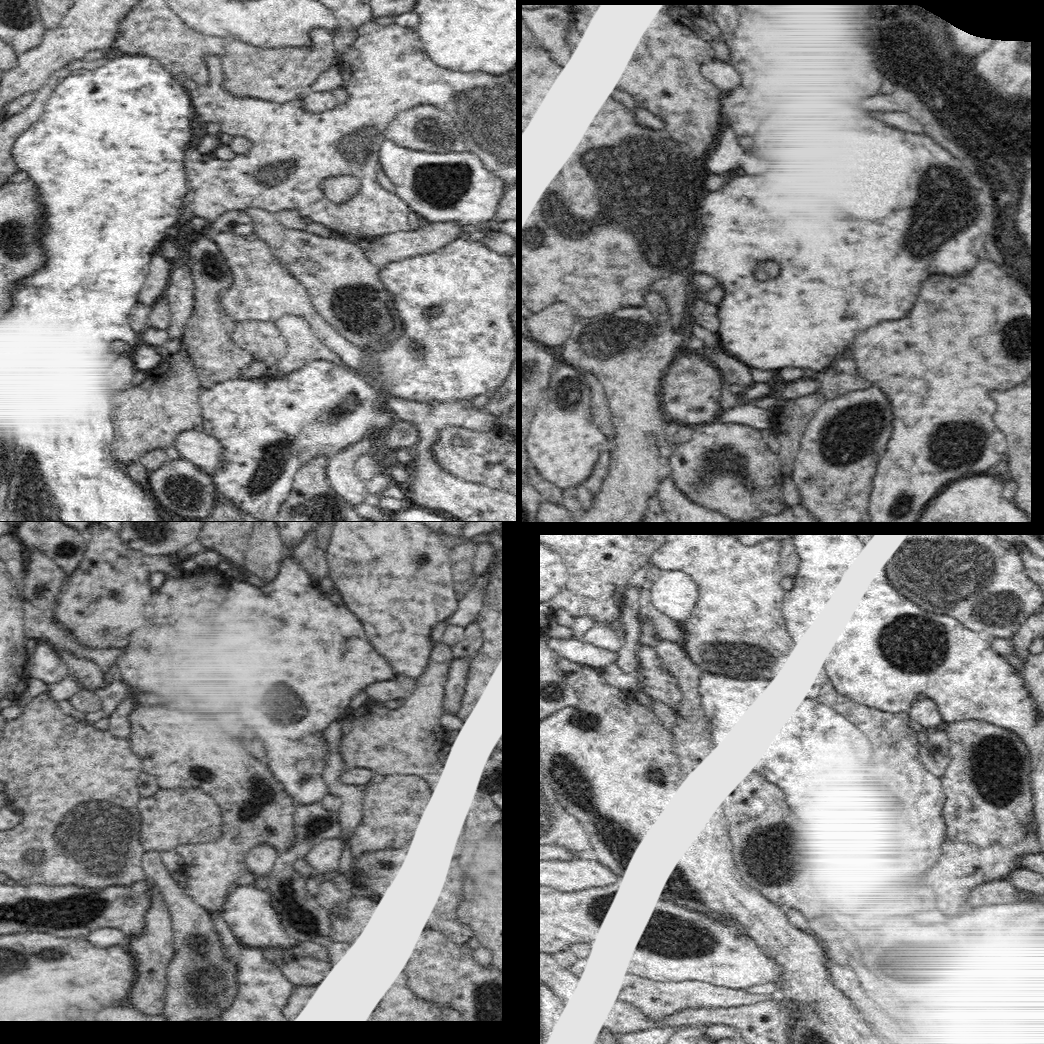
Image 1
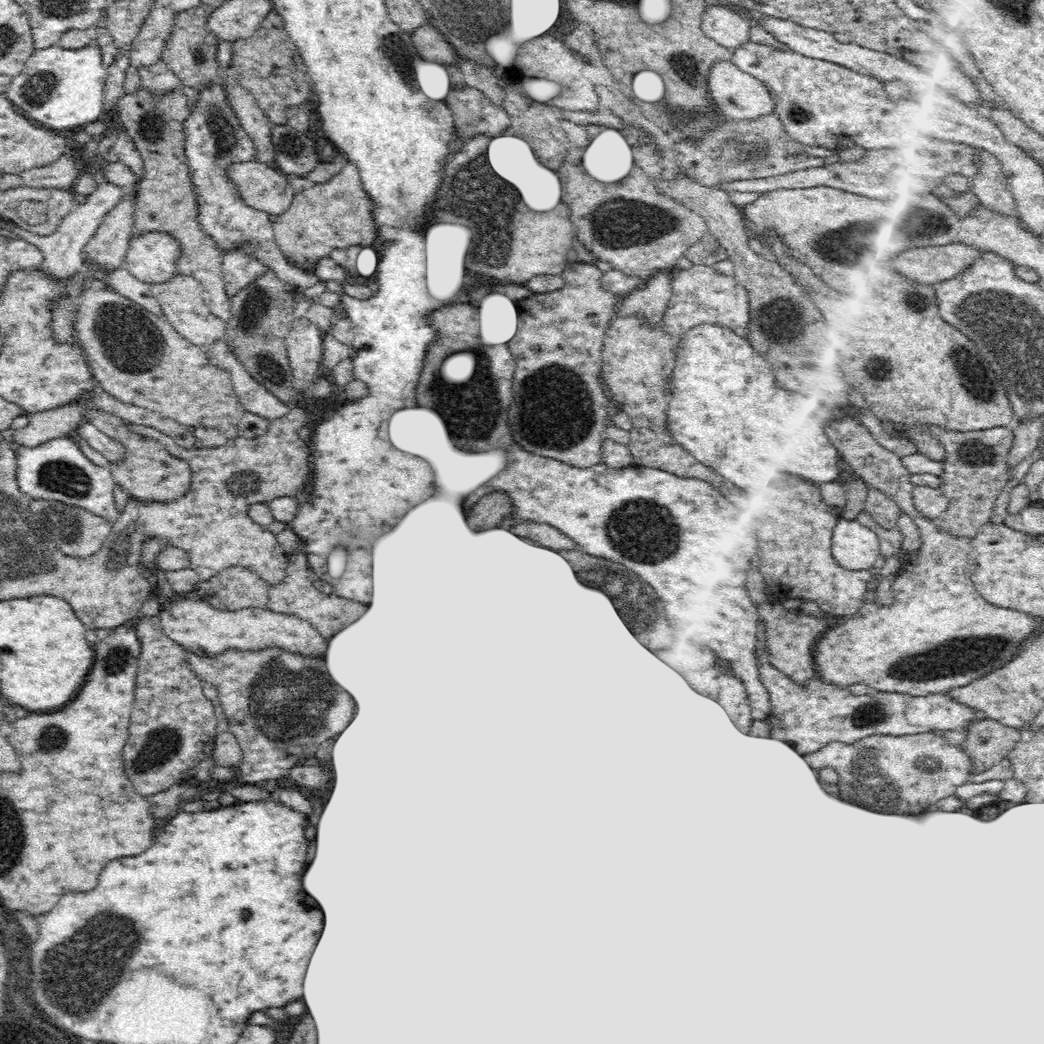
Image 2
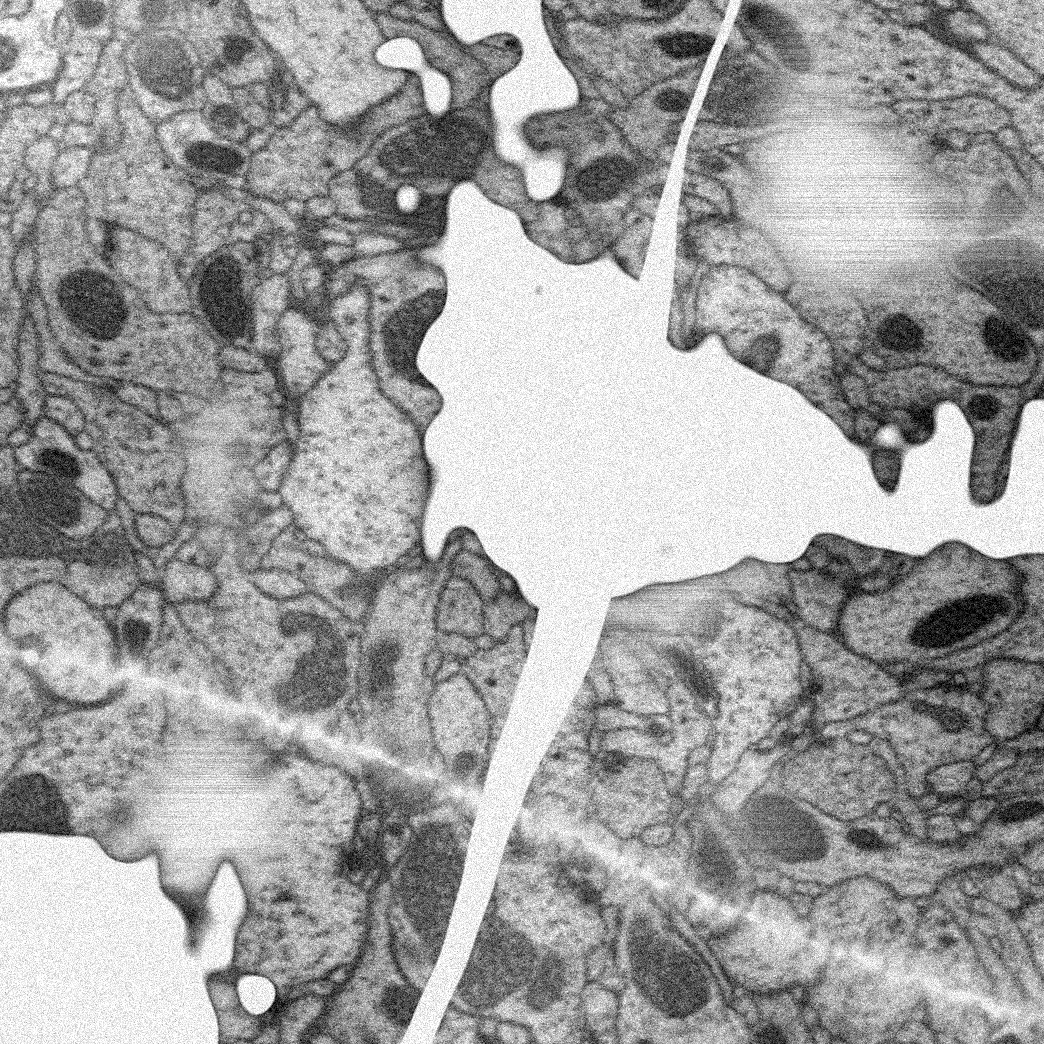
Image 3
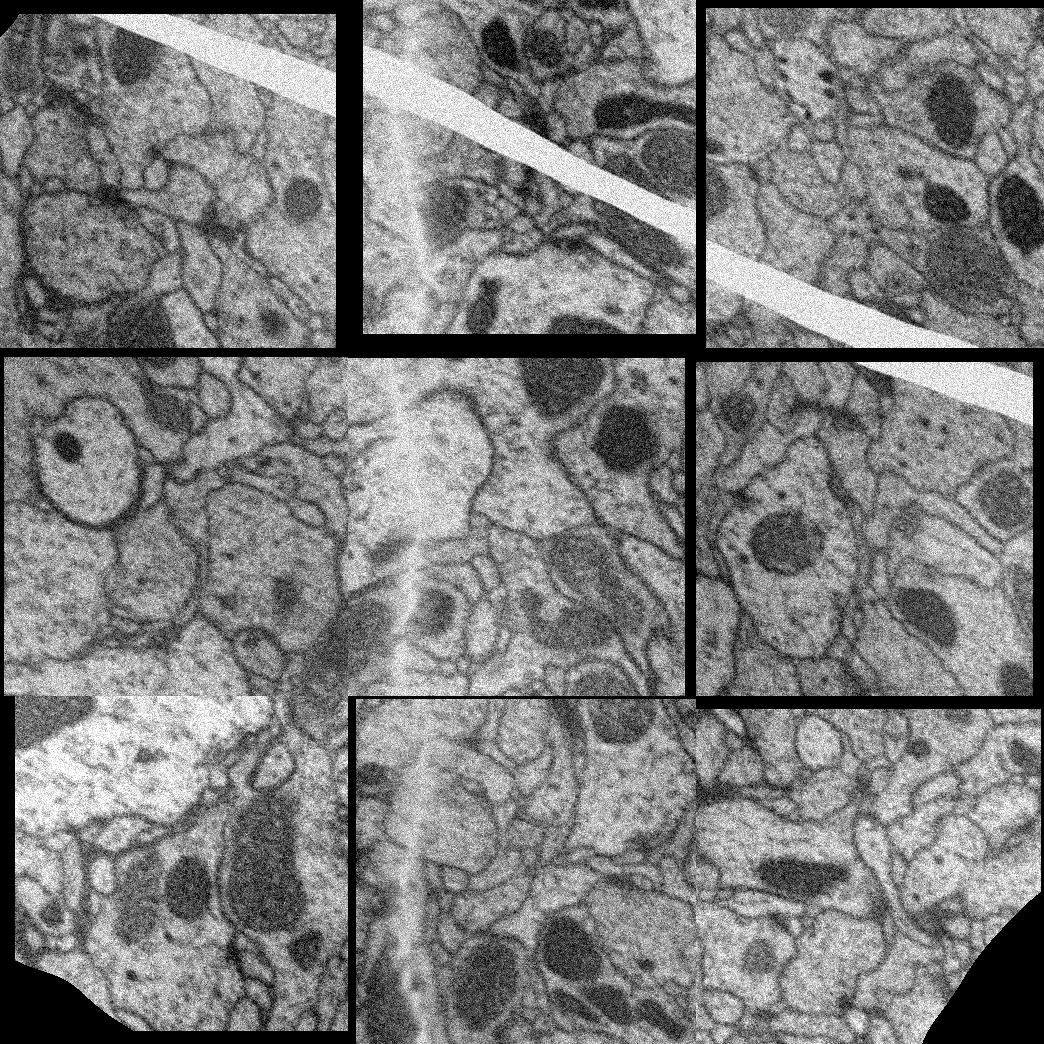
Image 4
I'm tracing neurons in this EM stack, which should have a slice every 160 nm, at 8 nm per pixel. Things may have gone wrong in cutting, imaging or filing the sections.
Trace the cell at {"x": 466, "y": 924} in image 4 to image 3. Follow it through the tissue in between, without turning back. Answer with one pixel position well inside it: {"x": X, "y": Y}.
{"x": 670, "y": 860}

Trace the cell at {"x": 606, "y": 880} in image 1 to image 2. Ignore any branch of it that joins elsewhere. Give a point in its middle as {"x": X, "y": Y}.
{"x": 932, "y": 264}

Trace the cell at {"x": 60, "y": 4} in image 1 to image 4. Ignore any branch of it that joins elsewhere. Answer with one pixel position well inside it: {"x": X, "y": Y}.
{"x": 431, "y": 614}

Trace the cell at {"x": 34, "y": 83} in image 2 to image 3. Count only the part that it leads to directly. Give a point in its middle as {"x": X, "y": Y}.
{"x": 15, "y": 53}

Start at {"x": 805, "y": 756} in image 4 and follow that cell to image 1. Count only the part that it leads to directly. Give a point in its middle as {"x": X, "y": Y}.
{"x": 674, "y": 593}

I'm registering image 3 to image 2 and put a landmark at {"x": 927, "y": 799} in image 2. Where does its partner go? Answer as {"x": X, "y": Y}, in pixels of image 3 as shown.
{"x": 948, "y": 743}

